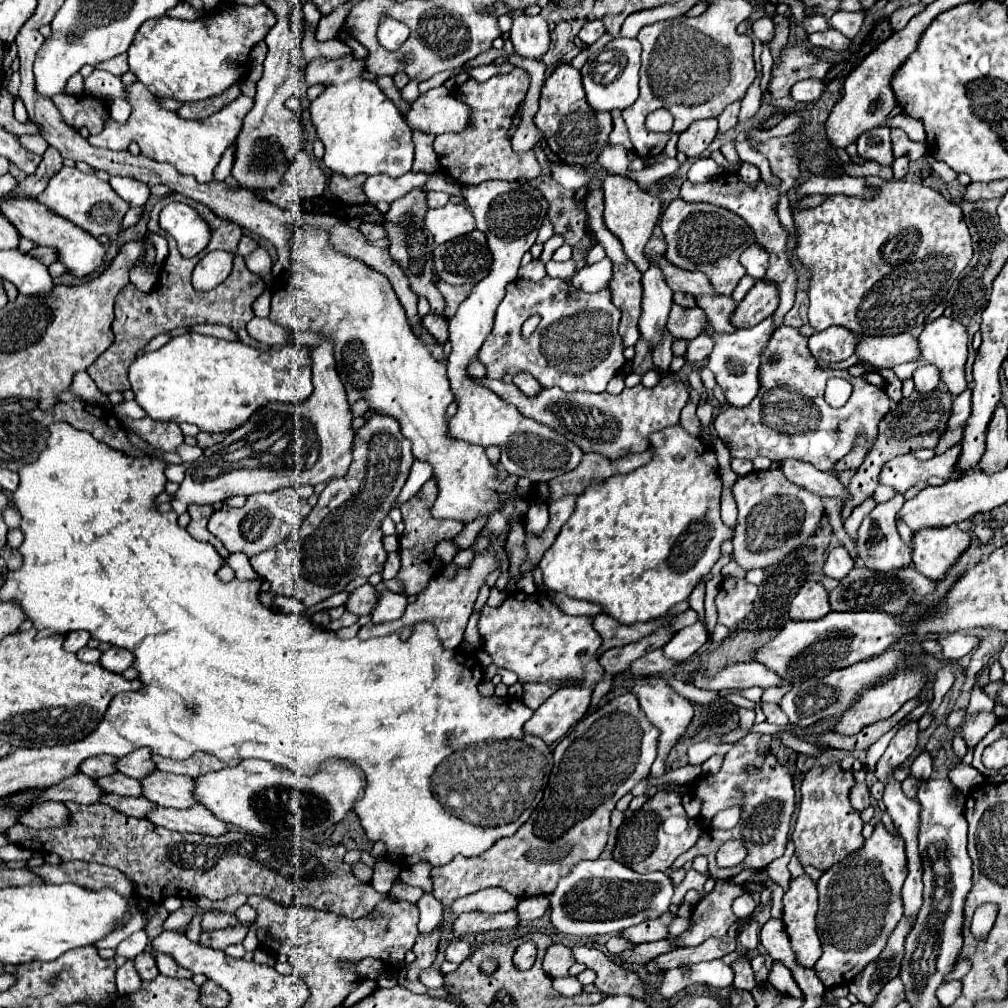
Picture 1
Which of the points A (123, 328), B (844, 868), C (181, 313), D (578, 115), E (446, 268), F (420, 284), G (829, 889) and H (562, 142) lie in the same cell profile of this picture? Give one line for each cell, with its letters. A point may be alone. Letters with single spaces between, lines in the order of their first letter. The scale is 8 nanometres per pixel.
A C
B G
D H
E
F

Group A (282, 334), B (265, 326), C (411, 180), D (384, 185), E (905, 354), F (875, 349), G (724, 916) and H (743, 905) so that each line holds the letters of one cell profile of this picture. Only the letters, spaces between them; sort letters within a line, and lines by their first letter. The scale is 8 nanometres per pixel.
A B
C D
E F
G
H

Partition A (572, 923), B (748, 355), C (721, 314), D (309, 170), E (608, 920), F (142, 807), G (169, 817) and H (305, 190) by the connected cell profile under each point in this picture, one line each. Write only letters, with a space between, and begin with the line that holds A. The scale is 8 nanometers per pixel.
A E
B
C
D H
F
G

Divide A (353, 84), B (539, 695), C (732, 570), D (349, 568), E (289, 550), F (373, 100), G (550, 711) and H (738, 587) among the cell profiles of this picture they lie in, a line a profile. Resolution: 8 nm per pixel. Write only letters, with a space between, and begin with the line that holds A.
A F
B
C
D E
G
H

